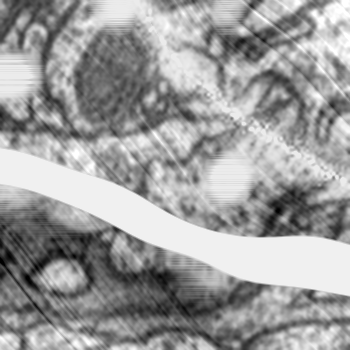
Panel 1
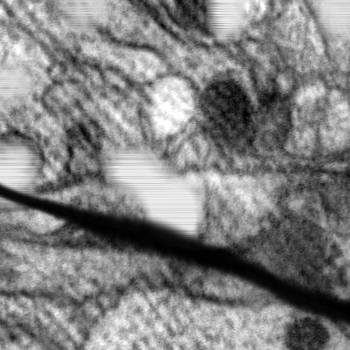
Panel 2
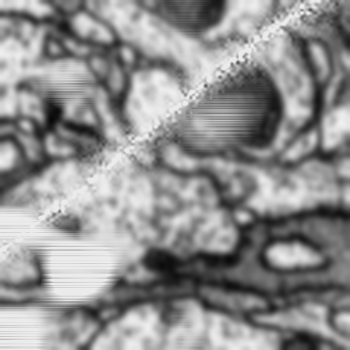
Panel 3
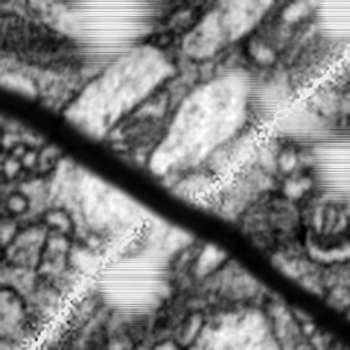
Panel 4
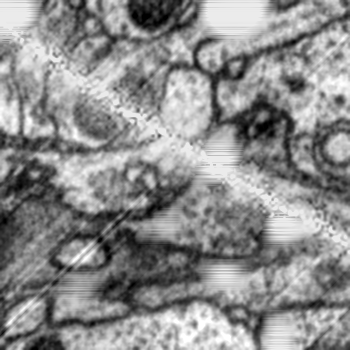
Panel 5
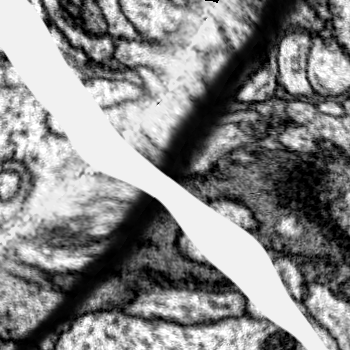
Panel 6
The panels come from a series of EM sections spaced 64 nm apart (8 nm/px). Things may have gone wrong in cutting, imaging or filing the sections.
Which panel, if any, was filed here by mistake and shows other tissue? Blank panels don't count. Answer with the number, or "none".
4

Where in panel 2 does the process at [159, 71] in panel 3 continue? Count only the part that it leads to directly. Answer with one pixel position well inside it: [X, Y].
[172, 98]

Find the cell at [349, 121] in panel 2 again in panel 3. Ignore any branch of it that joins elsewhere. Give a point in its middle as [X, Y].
[340, 116]

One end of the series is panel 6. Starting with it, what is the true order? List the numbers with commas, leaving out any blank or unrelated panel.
6, 2, 5, 1, 3

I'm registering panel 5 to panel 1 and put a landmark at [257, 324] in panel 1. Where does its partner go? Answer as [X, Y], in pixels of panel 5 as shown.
[265, 297]

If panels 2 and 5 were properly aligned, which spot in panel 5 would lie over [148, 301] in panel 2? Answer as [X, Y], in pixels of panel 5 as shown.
[198, 320]

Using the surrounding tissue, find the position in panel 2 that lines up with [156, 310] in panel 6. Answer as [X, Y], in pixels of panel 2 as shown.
[201, 289]

